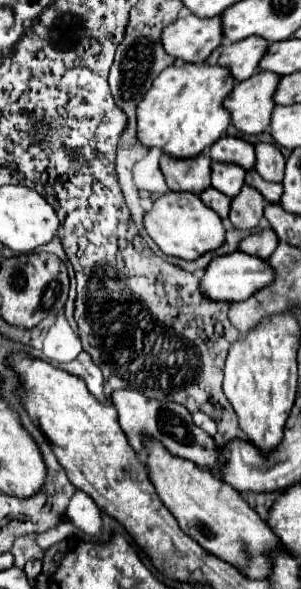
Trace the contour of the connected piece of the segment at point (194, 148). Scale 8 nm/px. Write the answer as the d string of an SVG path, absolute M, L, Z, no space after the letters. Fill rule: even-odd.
M172 64L160 72L160 76L152 82L152 88L146 92L144 100L138 104L138 138L144 146L158 146L162 152L174 158L192 158L198 156L204 148L210 148L220 136L226 134L230 126L230 112L224 108L224 98L232 92L236 80L230 76L228 68L202 64Z

